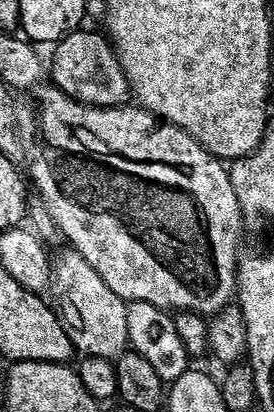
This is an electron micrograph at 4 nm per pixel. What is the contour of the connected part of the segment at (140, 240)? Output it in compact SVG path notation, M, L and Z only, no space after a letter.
M39 84L29 92L23 93L16 106L16 120L18 138L22 141L24 151L24 162L30 165L34 186L42 197L39 198L41 205L45 206L46 211L52 216L57 233L63 234L70 241L67 242L69 249L80 252L80 256L84 256L84 260L88 260L88 264L92 264L92 268L100 272L100 280L104 280L104 284L108 284L108 288L112 288L116 296L131 302L156 304L167 312L190 310L203 316L213 316L218 311L226 309L236 294L238 251L242 240L242 213L236 200L229 169L219 159L207 152L188 132L170 122L163 122L145 108L139 108L134 104L85 106L84 103L69 98L53 84Z

